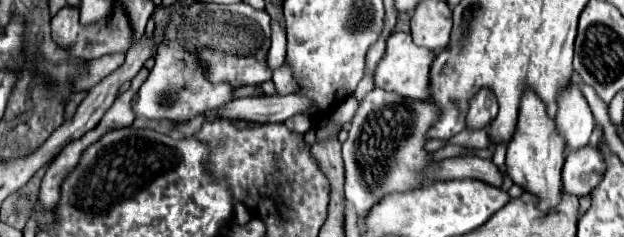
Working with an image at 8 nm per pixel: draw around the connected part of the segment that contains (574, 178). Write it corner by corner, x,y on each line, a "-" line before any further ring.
582,148
582,152
574,152
574,156
566,156
562,168
562,188
566,194
582,198
588,196
596,184
602,180
604,164
598,148

